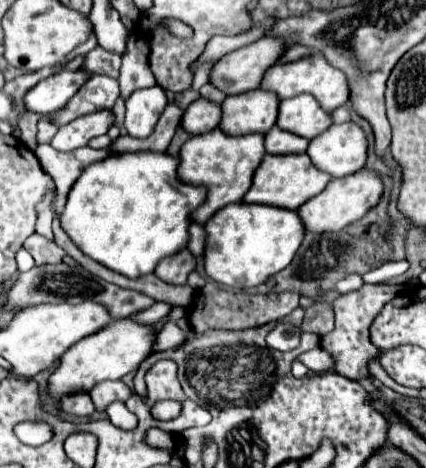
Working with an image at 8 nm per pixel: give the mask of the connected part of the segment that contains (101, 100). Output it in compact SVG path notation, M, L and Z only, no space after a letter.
M103 76L103 90L81 90L79 96L71 98L61 110L49 114L47 118L51 122L55 122L57 126L63 126L63 124L69 124L71 120L75 120L77 116L113 108L117 96L119 96L119 82Z

